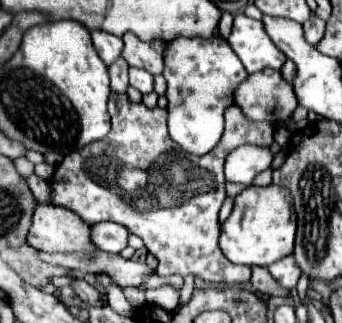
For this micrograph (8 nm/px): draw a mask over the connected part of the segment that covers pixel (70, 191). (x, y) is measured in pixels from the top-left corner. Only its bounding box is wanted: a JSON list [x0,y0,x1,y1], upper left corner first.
[47,95,273,285]

